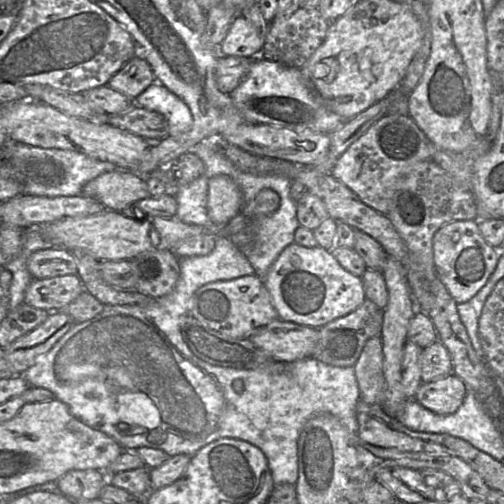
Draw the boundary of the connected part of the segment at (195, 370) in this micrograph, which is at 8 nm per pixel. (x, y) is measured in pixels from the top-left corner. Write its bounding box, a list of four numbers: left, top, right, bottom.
[23,235,360,485]

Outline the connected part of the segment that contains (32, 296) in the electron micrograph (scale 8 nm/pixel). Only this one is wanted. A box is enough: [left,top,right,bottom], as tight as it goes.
[24,275,83,312]

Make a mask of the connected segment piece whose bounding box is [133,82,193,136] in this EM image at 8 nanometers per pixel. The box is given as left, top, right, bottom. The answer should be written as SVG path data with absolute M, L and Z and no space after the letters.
M158 82L150 85L133 101L142 108L162 114L168 121L170 135L187 132L193 125L188 105Z

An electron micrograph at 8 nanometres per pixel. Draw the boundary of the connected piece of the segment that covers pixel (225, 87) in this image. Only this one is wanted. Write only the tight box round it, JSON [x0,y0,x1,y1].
[216,55,254,94]

